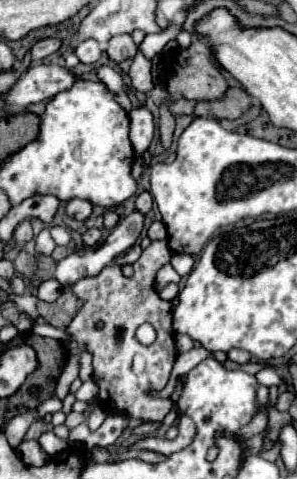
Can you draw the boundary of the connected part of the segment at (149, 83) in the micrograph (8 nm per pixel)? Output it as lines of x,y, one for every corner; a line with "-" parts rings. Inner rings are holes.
137,52
137,56
133,58
129,78
131,78
131,86
141,92
149,92
155,86
151,74
151,60
147,60
141,52

